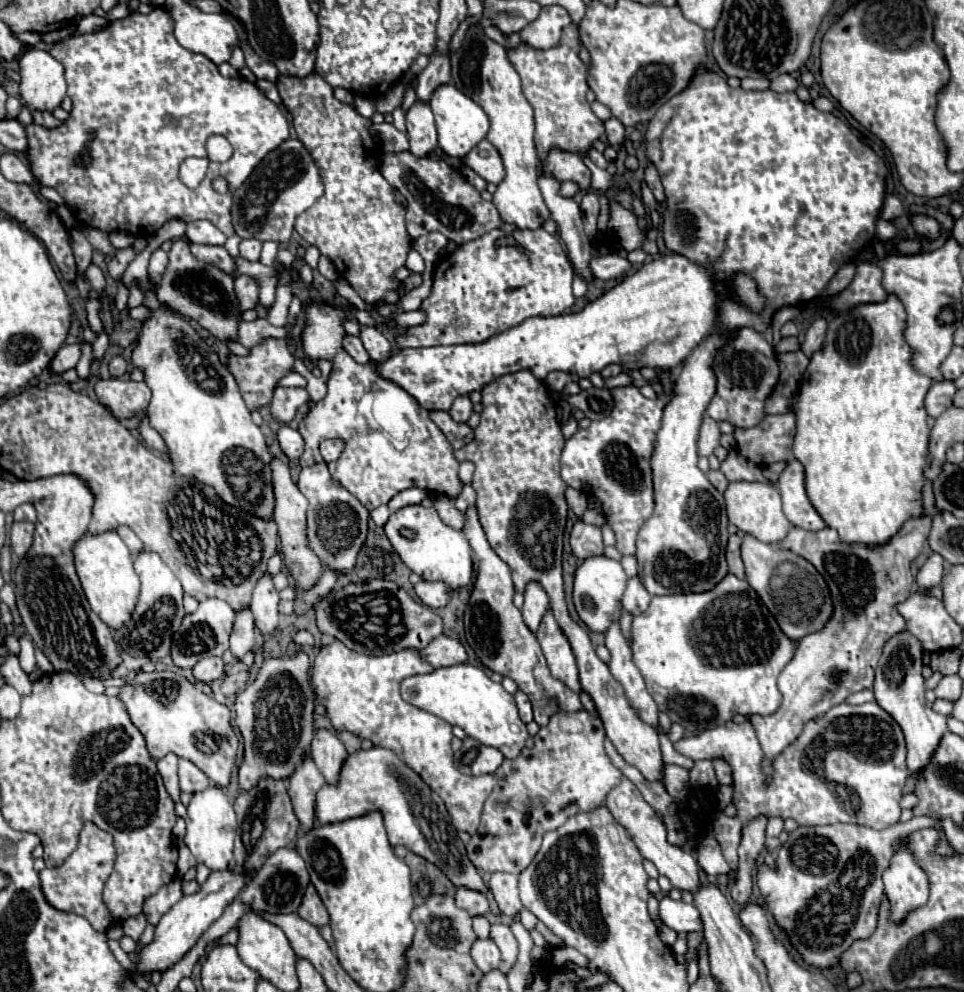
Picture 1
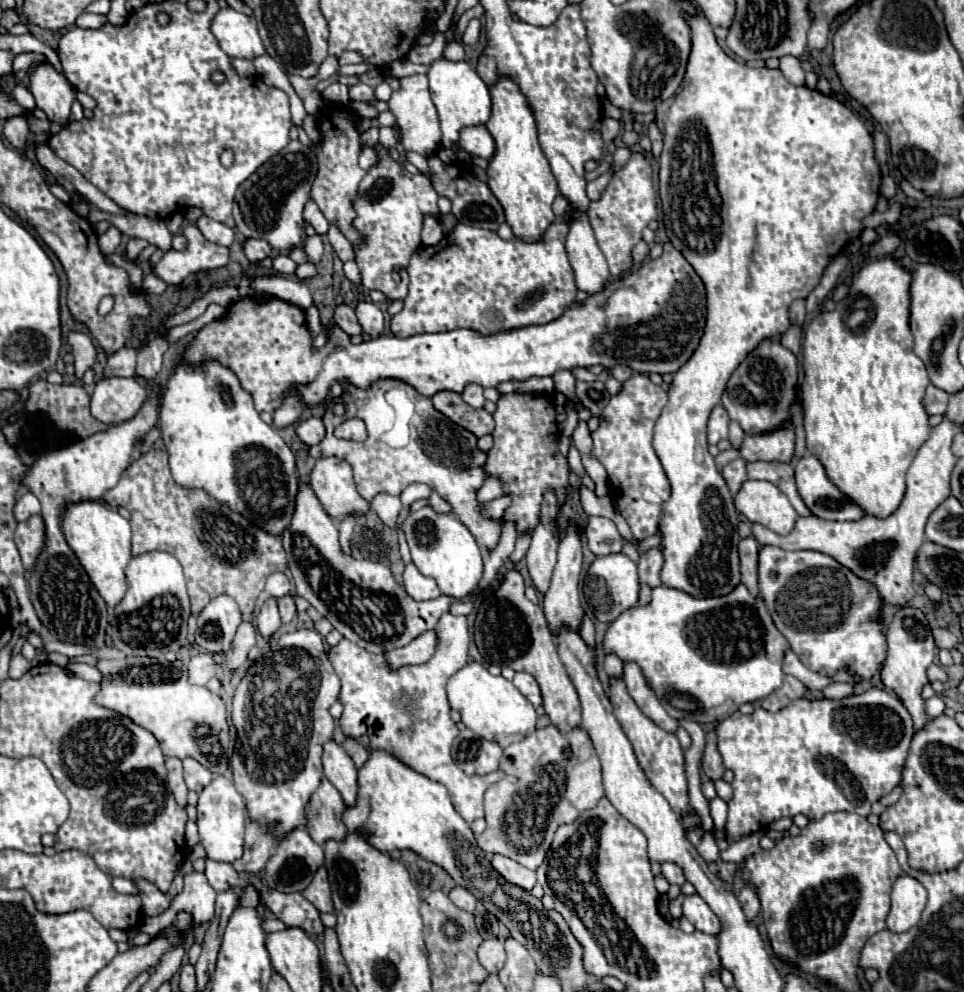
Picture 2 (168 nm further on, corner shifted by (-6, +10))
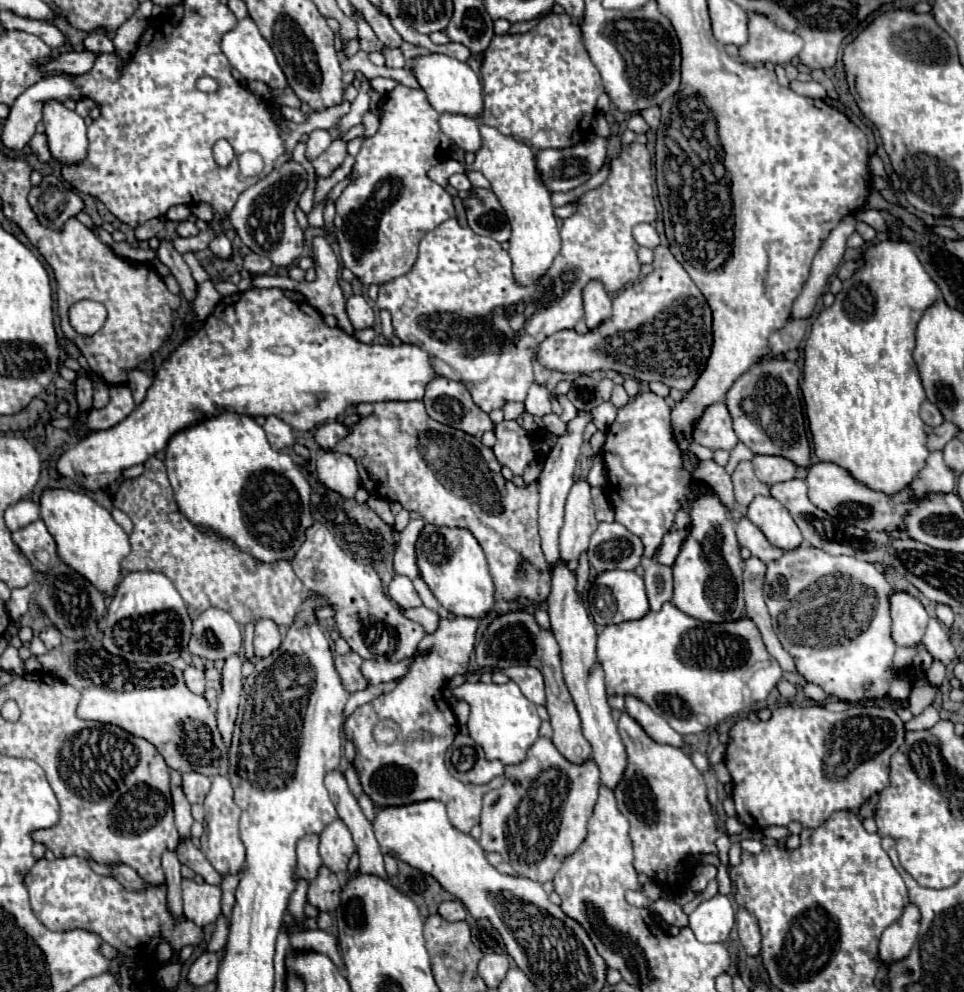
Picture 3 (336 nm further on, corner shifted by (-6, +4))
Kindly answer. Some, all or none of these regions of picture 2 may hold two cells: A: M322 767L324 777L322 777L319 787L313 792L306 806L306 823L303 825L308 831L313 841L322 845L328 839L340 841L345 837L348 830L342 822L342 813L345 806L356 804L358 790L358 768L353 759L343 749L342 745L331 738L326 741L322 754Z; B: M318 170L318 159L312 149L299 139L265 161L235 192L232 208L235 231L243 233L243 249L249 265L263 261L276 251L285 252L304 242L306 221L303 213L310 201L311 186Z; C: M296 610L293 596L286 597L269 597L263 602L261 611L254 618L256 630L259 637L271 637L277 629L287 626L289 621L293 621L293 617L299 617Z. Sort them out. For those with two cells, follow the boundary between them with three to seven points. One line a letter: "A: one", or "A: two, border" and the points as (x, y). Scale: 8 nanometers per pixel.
A: two, border (324, 777), (333, 785), (346, 805)
B: two, border (243, 239), (246, 237), (261, 238), (274, 251)
C: two, border (279, 599), (277, 606), (283, 626)

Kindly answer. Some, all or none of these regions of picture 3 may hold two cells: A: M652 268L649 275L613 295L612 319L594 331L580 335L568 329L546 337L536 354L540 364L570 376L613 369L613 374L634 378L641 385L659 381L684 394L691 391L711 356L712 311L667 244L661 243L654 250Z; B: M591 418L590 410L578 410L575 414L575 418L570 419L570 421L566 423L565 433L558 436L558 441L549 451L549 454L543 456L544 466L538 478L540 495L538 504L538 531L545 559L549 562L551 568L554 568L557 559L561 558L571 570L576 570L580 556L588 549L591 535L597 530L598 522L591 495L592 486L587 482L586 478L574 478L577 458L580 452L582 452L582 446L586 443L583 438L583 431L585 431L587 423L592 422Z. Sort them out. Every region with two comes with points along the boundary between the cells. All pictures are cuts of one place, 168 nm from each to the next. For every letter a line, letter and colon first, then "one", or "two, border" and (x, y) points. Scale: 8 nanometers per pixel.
A: one
B: two, border (575, 479), (570, 486), (563, 508), (563, 521), (558, 541), (560, 557)

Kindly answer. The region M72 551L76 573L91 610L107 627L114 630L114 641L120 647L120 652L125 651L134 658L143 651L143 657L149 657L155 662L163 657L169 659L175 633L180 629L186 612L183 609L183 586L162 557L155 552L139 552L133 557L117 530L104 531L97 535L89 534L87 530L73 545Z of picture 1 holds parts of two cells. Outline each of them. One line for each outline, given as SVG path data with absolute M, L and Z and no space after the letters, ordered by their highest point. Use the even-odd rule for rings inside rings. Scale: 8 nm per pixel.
M87 530L73 545L72 551L76 573L91 610L112 630L126 625L131 620L138 600L140 579L133 568L133 554L123 543L117 530L104 531L97 535L89 534Z
M139 552L134 557L133 568L140 579L140 593L131 620L119 629L114 629L114 641L120 647L120 652L129 653L131 658L143 651L143 657L149 657L151 661L159 662L157 659L163 657L167 660L175 633L186 616L183 586L158 553Z

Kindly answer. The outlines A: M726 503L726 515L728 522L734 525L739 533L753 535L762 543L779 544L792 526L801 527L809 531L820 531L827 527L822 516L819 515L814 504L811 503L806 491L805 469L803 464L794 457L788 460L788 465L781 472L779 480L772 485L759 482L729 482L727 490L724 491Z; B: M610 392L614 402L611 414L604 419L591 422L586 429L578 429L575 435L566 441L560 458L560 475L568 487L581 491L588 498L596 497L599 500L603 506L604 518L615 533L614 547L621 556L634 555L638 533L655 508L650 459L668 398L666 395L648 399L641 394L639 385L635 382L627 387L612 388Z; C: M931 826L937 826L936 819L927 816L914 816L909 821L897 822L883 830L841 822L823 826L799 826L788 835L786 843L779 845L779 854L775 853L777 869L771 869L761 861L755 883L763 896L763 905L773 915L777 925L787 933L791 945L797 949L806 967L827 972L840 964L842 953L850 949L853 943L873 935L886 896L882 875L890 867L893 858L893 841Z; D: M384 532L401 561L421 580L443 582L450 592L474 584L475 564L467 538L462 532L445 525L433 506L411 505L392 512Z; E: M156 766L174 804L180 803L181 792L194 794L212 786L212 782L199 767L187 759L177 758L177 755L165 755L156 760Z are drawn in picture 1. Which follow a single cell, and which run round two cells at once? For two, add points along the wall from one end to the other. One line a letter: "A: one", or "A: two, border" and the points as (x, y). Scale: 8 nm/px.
A: two, border (775, 483), (774, 485), (780, 494), (782, 513), (792, 525)
B: one
C: one
D: one
E: two, border (179, 758), (177, 761), (177, 775), (181, 791)

